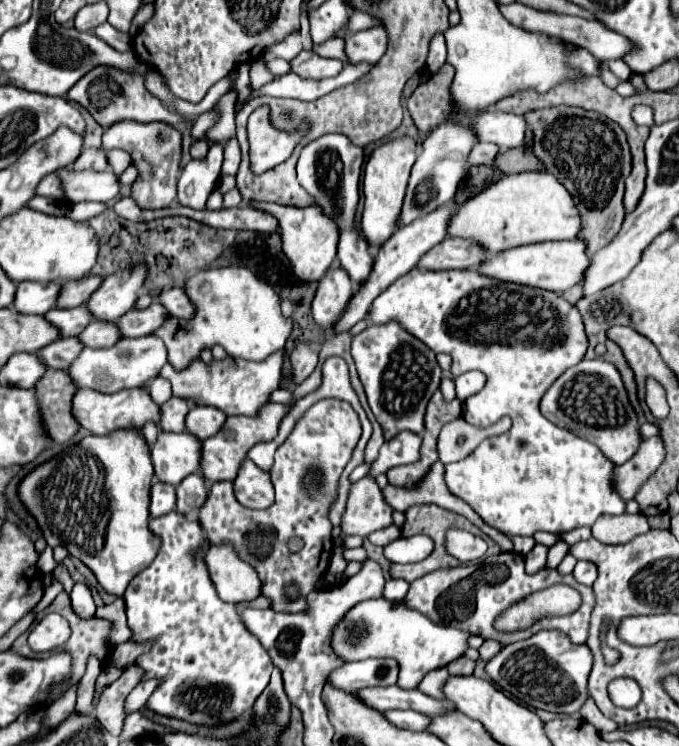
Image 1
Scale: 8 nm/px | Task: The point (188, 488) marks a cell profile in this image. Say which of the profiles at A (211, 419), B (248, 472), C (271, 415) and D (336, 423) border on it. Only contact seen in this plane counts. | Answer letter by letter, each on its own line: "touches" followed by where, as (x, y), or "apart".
A: apart
B: apart
C: touches (204, 477)
D: touches (204, 501)

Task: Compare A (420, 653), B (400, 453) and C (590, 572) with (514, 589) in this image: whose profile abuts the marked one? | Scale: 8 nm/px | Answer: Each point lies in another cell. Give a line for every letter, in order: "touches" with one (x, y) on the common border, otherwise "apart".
A: touches (436, 622)
B: apart
C: touches (580, 582)

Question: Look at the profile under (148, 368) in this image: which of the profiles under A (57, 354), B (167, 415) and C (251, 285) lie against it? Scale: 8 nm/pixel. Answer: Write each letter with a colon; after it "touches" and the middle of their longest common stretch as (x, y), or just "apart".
A: touches (75, 358)
B: apart
C: touches (164, 344)

